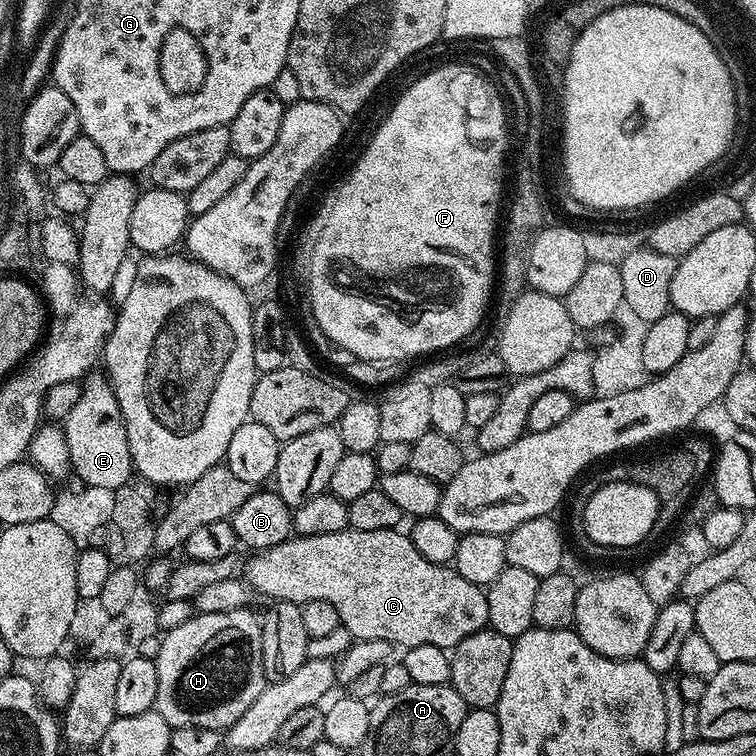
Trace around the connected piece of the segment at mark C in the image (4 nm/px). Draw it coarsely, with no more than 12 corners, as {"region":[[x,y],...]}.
{"region":[[293,535],[242,568],[353,640],[449,650],[488,594],[411,535]]}

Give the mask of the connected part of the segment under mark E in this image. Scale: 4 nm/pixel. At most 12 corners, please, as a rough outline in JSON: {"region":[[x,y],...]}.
{"region":[[92,370],[62,419],[71,471],[90,487],[133,479],[112,382]]}

